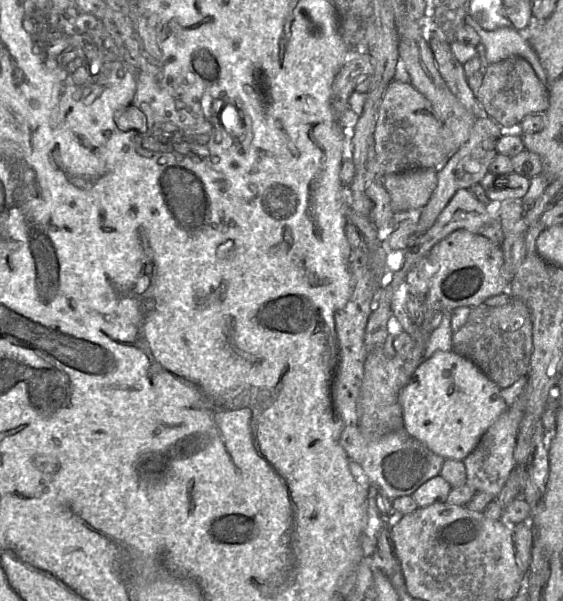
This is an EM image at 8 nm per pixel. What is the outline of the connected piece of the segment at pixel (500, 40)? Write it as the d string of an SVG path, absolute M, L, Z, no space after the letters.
M473 21L469 26L478 33L489 64L512 56L522 57L531 64L542 85L547 87L547 75L539 56L521 32L518 32L513 26L486 30Z

